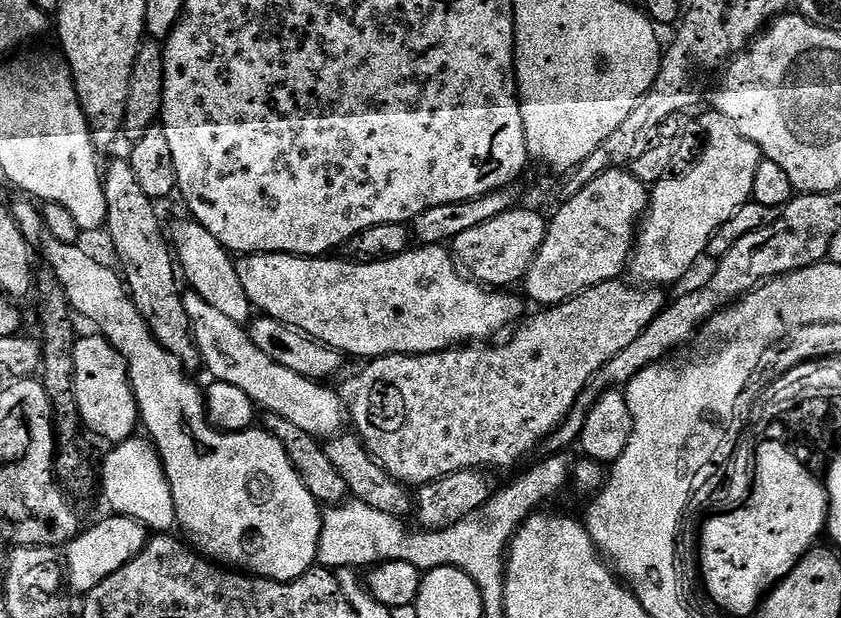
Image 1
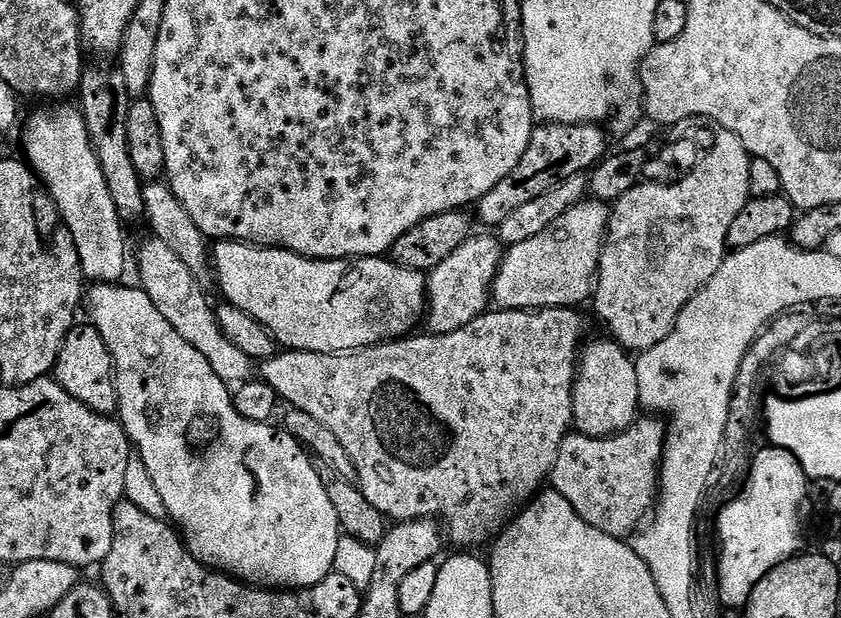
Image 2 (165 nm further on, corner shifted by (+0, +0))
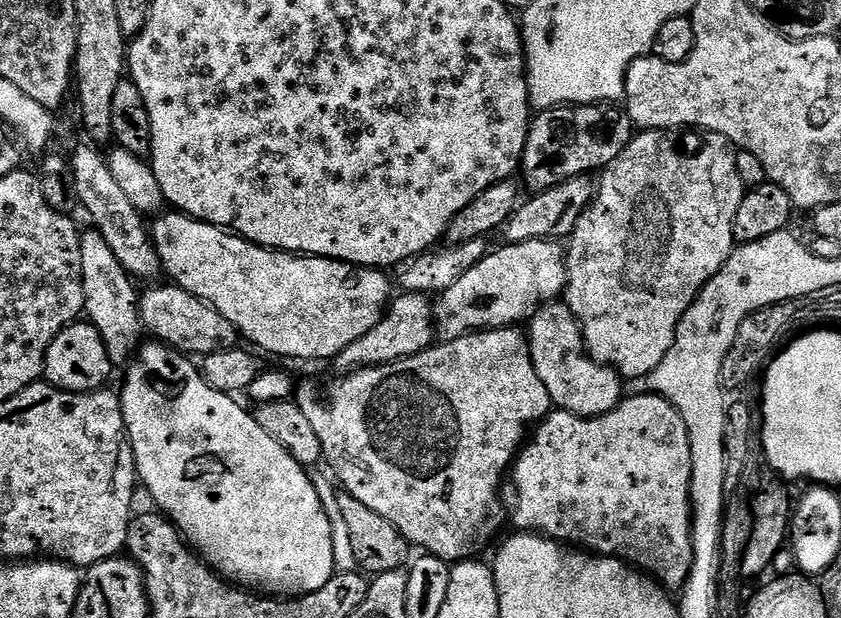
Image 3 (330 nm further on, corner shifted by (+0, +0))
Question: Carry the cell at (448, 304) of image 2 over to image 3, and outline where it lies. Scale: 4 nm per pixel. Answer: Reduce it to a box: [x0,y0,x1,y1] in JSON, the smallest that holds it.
[334,292,437,370]

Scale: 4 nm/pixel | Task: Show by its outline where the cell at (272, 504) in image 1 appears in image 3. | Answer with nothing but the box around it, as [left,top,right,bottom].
[119,342,337,598]

